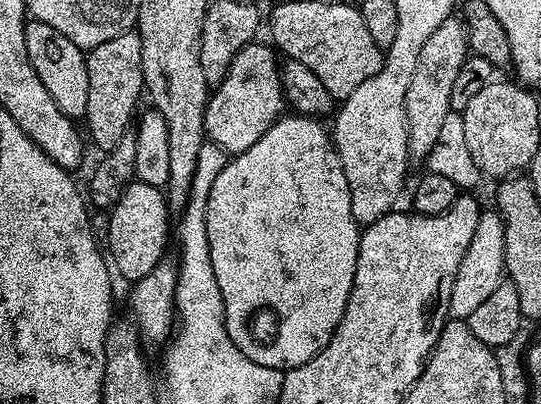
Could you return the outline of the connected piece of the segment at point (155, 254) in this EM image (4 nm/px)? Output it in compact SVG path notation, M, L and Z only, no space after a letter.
M133 182L110 208L111 220L107 223L107 239L111 242L109 259L114 270L134 281L148 275L158 263L164 262L163 250L167 247L167 196L160 188Z

